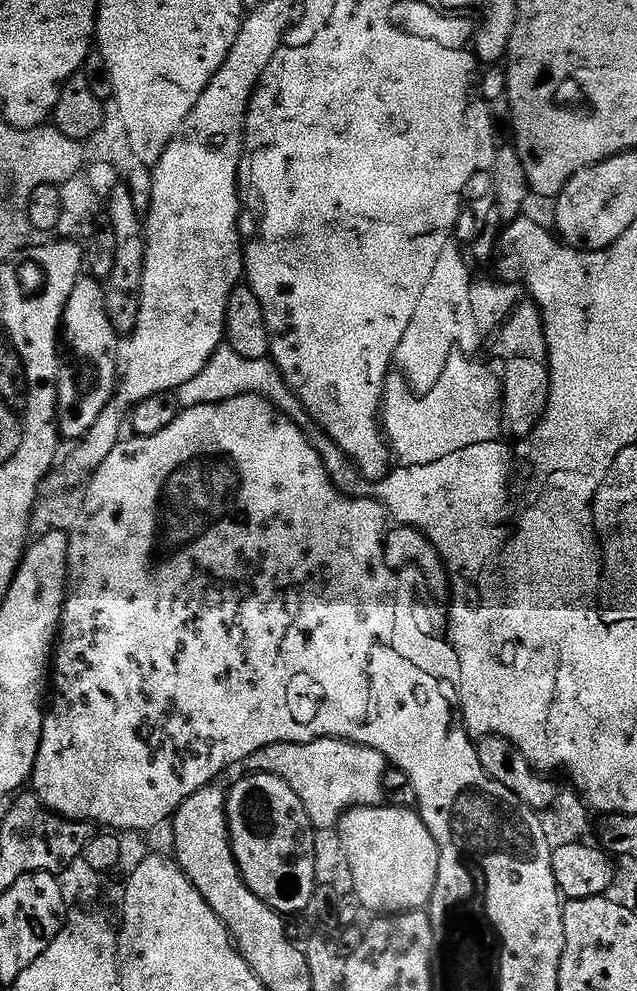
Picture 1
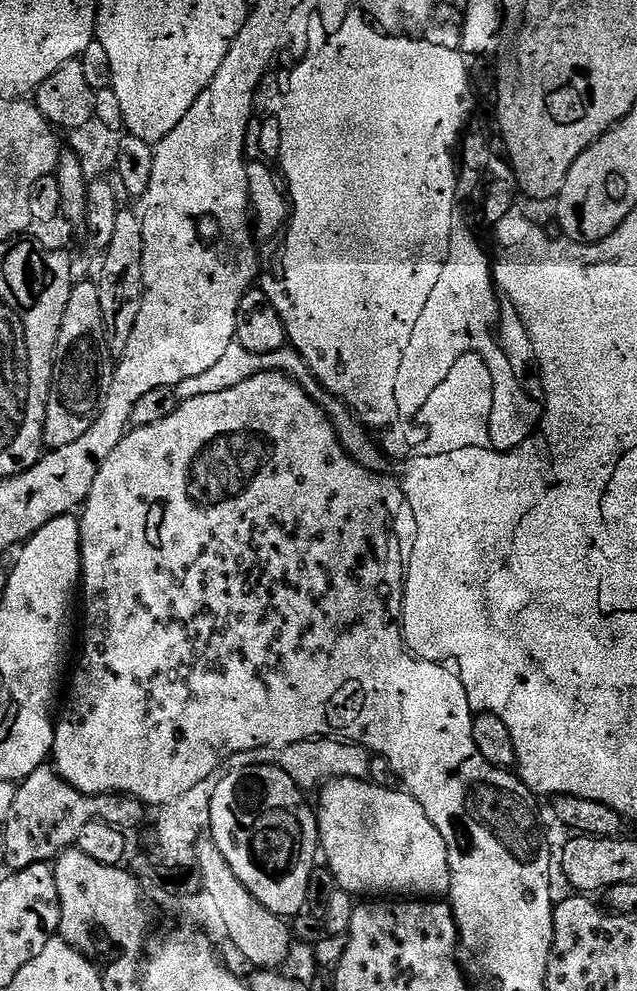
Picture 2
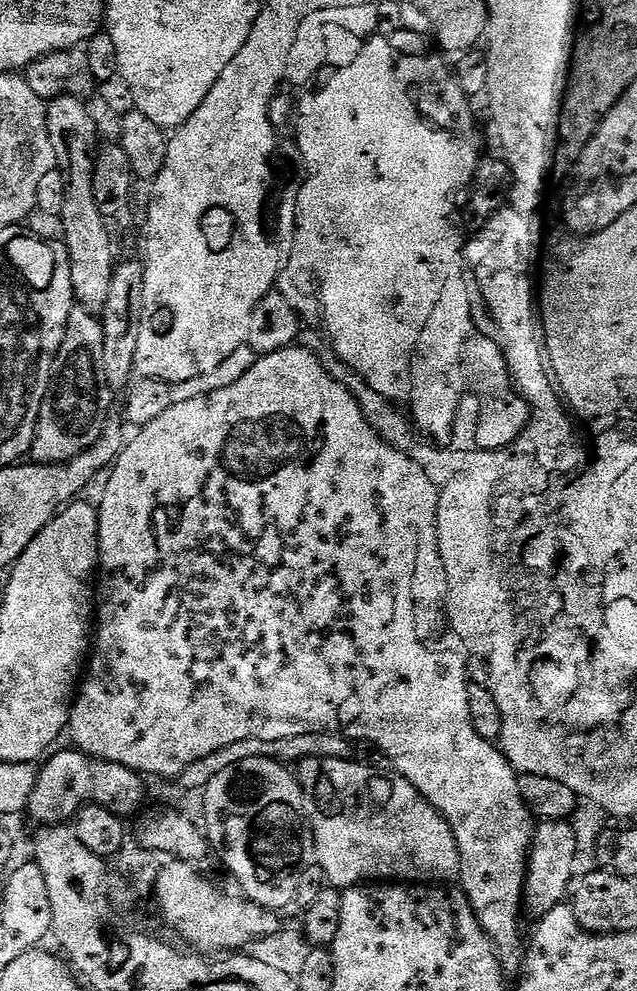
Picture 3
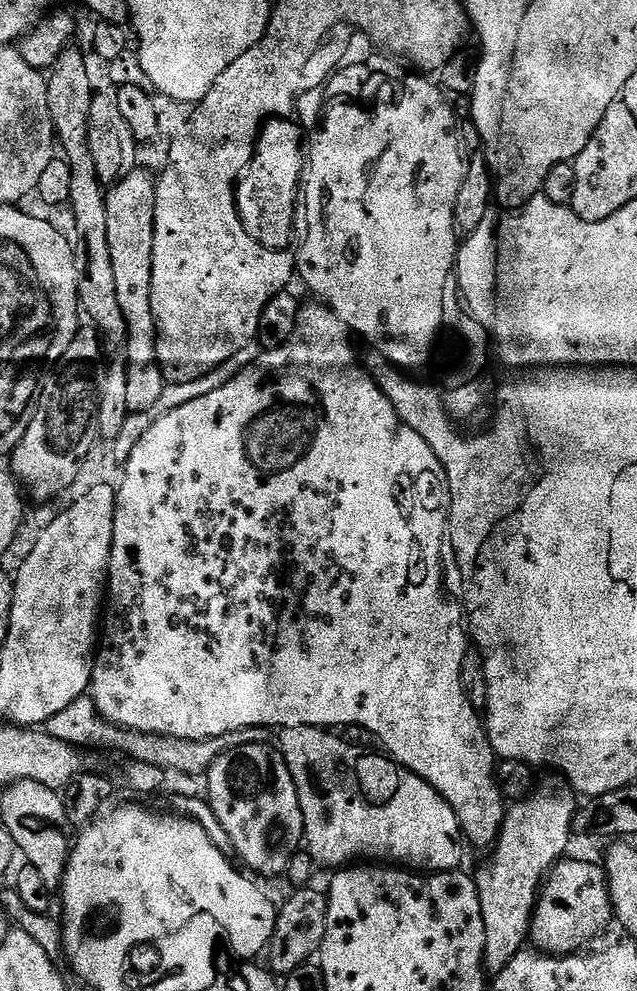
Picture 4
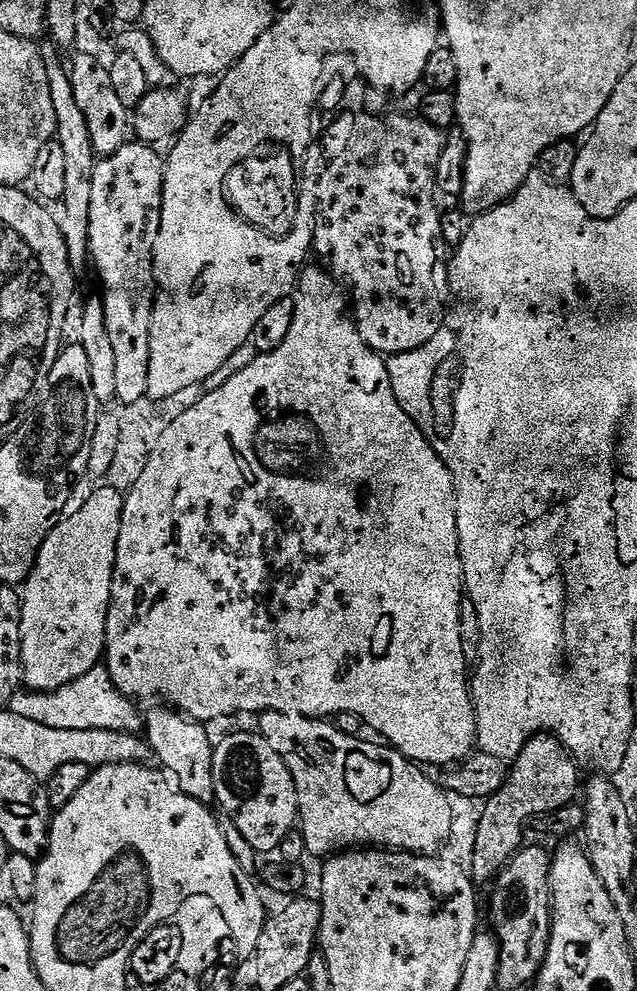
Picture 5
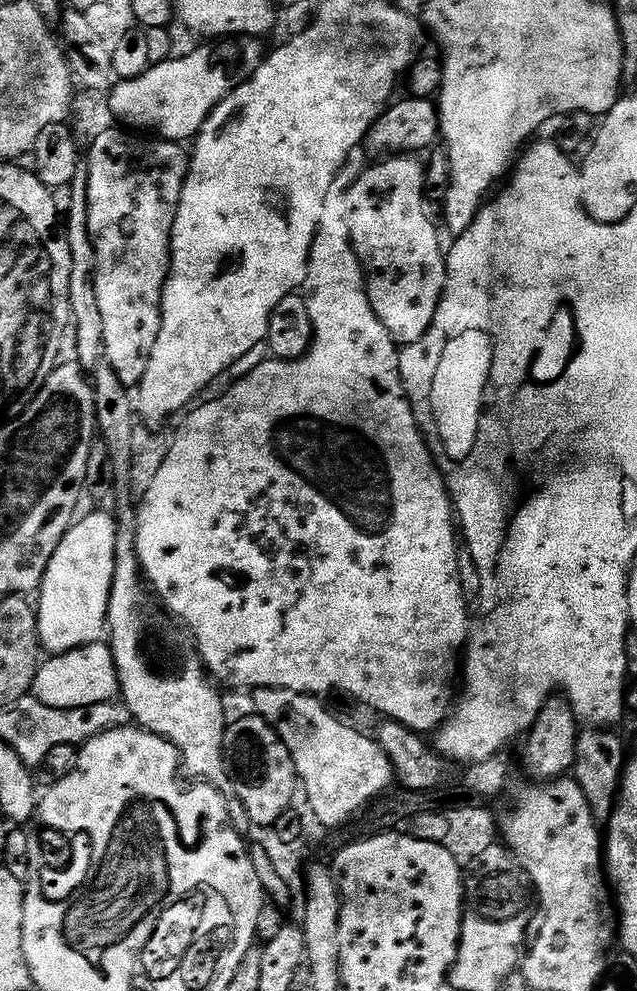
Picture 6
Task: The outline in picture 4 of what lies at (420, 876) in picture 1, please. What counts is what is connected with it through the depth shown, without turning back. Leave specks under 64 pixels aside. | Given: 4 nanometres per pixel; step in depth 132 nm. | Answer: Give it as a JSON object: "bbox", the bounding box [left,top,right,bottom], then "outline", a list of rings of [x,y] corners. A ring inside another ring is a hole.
{"bbox":[278,728,466,874],"outline":[[[285,728],[279,733],[279,736],[278,751],[284,755],[284,761],[294,778],[298,798],[302,806],[306,851],[313,857],[317,865],[322,866],[322,864],[325,864],[326,867],[332,868],[331,870],[336,870],[341,866],[351,865],[353,862],[387,862],[389,865],[403,866],[405,869],[415,870],[420,874],[454,872],[463,865],[460,863],[464,860],[466,841],[461,833],[458,818],[454,814],[452,807],[446,802],[446,798],[442,798],[442,794],[438,794],[438,790],[434,790],[425,780],[418,778],[418,774],[414,774],[409,768],[403,768],[401,764],[396,763],[387,755],[379,754],[380,756],[375,756],[372,750],[356,748],[354,745],[349,744],[343,735],[332,730],[323,728]]]}

